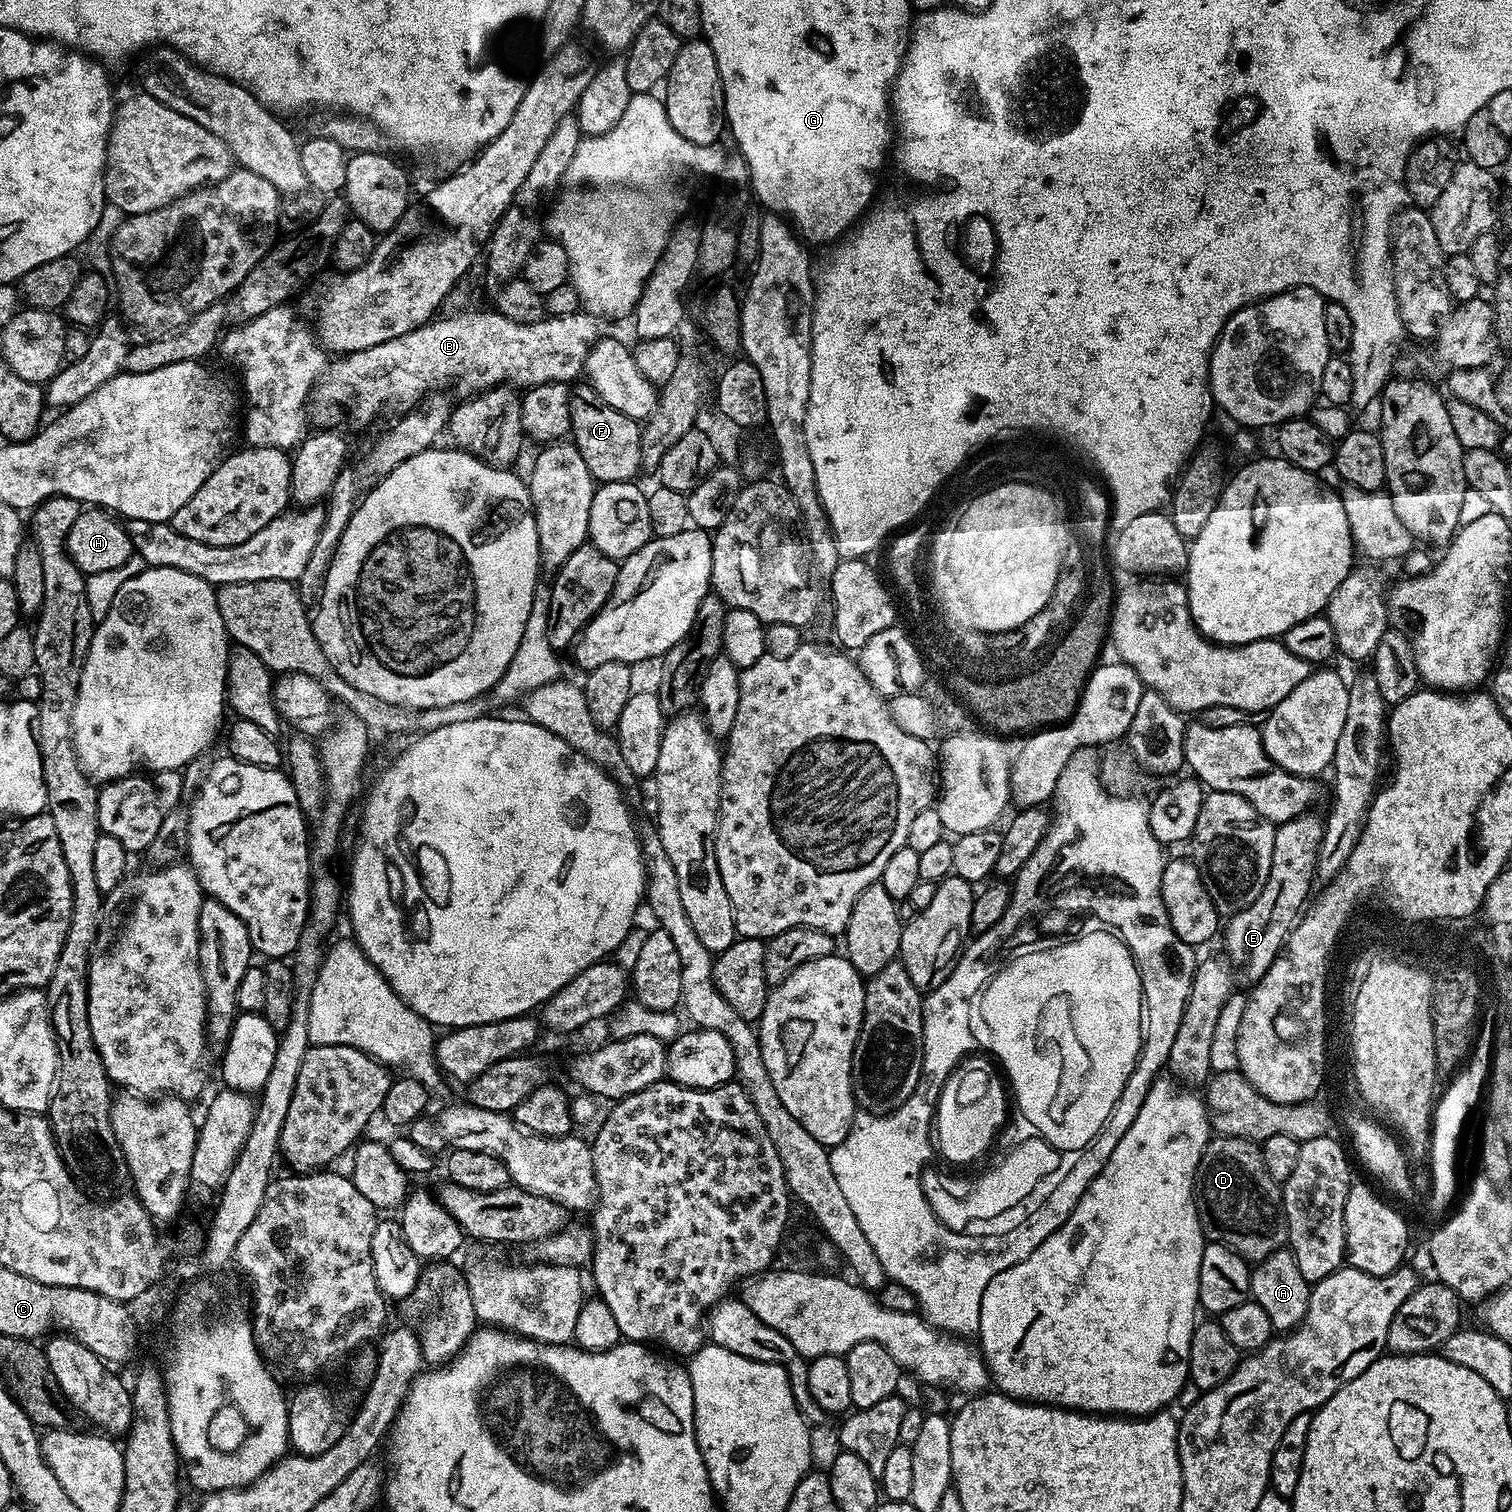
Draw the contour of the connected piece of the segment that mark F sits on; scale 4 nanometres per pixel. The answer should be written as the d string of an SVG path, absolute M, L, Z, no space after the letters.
M587 382L575 385L572 397L566 400L568 406L568 426L570 439L578 446L578 454L582 454L582 462L586 462L586 470L590 470L593 481L600 484L635 481L636 471L641 471L640 462L640 430L641 425L631 420L626 414L614 410L614 406L606 406L602 398Z

